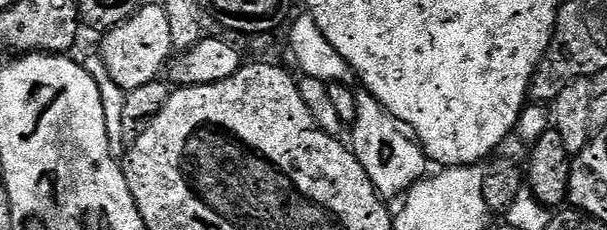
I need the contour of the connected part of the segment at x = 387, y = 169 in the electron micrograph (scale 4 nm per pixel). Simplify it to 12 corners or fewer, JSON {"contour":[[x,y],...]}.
{"contour":[[357,95],[351,151],[378,195],[405,197],[428,175],[414,131]]}

